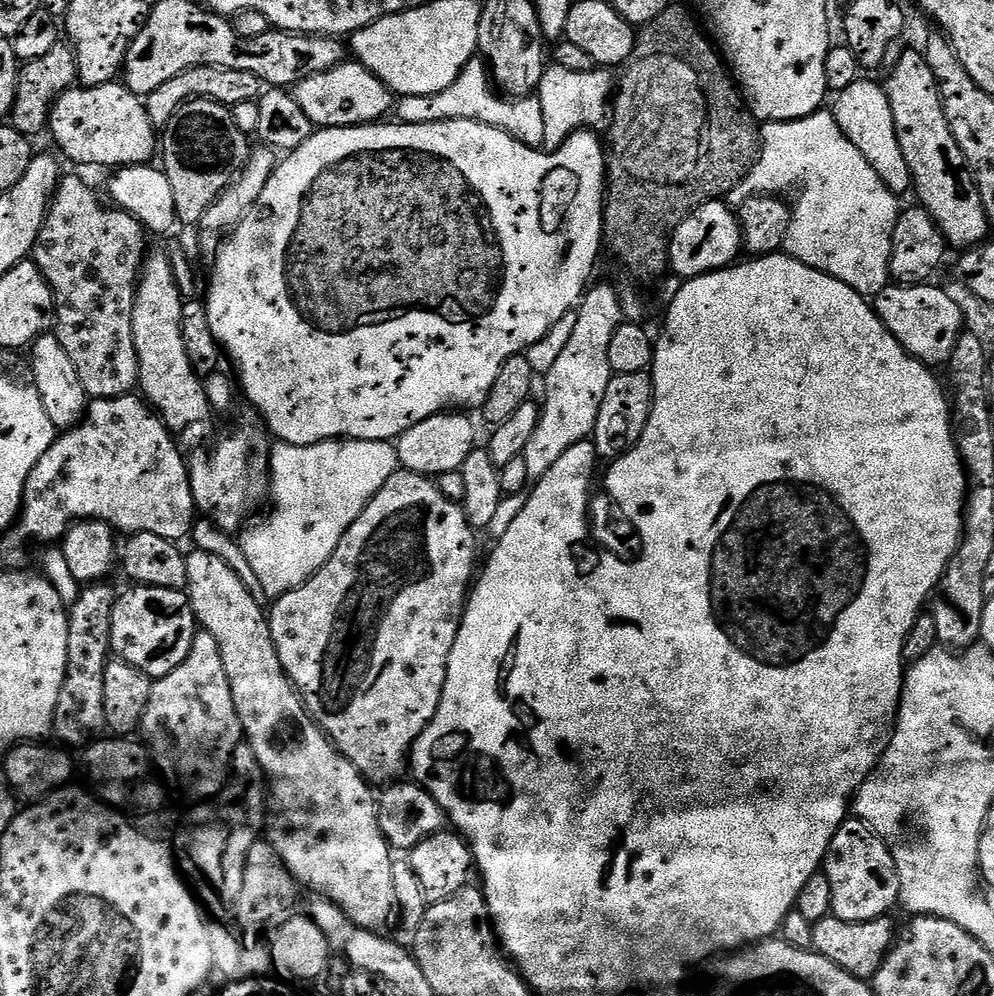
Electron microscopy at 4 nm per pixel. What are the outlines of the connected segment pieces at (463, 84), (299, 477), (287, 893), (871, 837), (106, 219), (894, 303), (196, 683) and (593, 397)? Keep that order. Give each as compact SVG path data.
M473 58L458 74L458 78L446 90L433 96L406 96L395 105L395 115L401 124L429 124L443 120L477 120L486 126L508 132L516 140L531 148L540 148L544 143L542 106L539 95L529 94L519 98L505 98L494 87L485 61Z
M323 440L320 444L307 444L306 446L285 444L283 442L277 443L272 450L270 465L270 504L272 502L276 509L269 514L268 520L262 521L261 524L254 525L255 523L253 523L251 526L245 527L239 537L240 548L246 554L246 562L253 568L254 574L258 574L258 582L262 582L265 597L275 598L281 596L307 582L327 562L328 556L334 554L338 542L342 542L346 530L350 530L350 526L362 514L364 507L374 498L374 494L378 494L378 490L382 490L385 482L397 471L398 461L396 459L395 443L386 440Z
M261 838L257 840L254 846L250 846L250 854L246 858L246 870L242 878L242 890L236 899L236 907L234 909L234 920L237 920L244 928L252 934L263 933L263 928L267 930L275 930L293 915L296 904L296 891L298 885L292 875L288 873L288 868L282 862L282 858L274 850L274 846L269 844L267 839Z
M849 818L834 834L828 847L822 870L830 878L832 890L831 915L846 922L870 922L889 915L900 899L900 875L896 869L889 841L879 836L871 824L859 818Z
M64 174L32 248L31 259L40 267L56 299L54 334L62 350L70 354L70 362L74 362L74 370L78 370L78 378L82 378L89 397L98 400L129 395L140 379L138 354L134 350L134 298L136 281L146 259L144 236L146 229L135 216L111 203L103 204L99 194L82 177Z
M890 282L876 297L874 307L880 321L887 326L890 334L908 351L915 360L921 360L936 370L947 365L954 354L958 338L965 331L964 312L960 304L948 292L935 288L935 283L898 284Z
M197 631L190 654L182 666L170 670L170 674L159 677L153 683L150 702L142 721L143 732L143 739L151 755L160 759L161 766L170 775L180 779L186 795L193 796L196 802L207 802L219 796L230 775L234 750L242 743L245 732L234 704L230 678L226 674L226 662L222 660L222 650L218 650L214 634Z
M593 283L585 291L578 307L578 322L570 342L558 354L554 366L543 377L544 400L540 404L538 430L530 437L524 451L524 461L529 474L542 474L570 450L570 446L589 439L596 431L598 410L602 410L602 398L606 398L606 386L610 386L613 370L610 366L610 338L625 319L620 306L619 291L608 284Z

